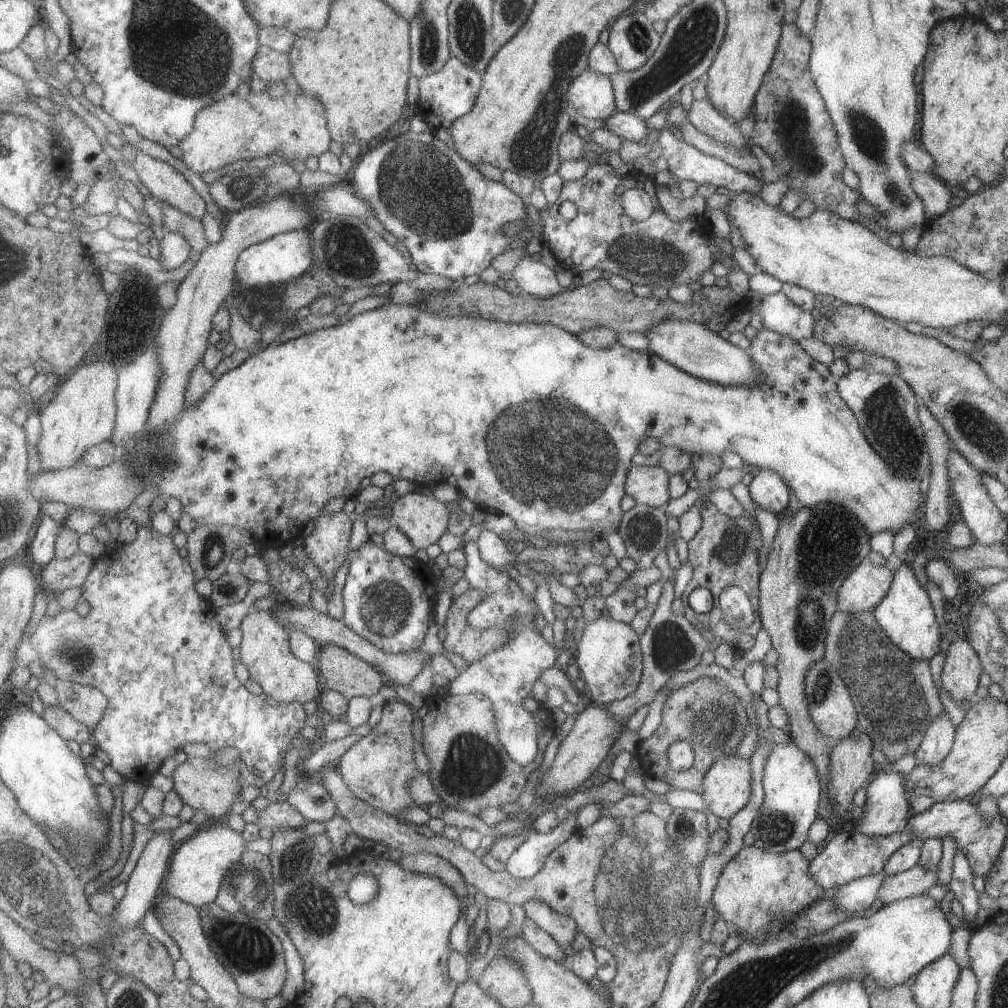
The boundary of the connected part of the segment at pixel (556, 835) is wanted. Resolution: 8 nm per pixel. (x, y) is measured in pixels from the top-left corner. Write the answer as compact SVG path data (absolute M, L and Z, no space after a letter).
M565 820L554 832L533 832L506 863L506 871L517 879L531 879L545 867L551 852L562 846L577 830L575 820Z

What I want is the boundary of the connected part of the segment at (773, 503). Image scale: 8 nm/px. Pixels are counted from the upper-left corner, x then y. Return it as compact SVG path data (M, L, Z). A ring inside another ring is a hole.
M769 469L754 471L748 489L753 504L771 510L775 515L783 511L789 502L787 486Z

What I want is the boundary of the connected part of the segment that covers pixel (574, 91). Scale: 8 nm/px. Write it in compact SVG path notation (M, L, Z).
M585 70L577 76L568 98L572 108L588 119L605 121L617 112L611 80L593 70Z

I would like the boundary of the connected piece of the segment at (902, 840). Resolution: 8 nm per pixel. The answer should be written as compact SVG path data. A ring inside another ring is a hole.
M907 827L903 831L881 837L865 837L855 830L851 830L848 834L837 830L831 833L828 840L819 847L817 855L810 861L808 874L824 890L841 887L854 879L875 875L883 871L883 866L889 856L898 847L908 844L913 838L914 835Z

